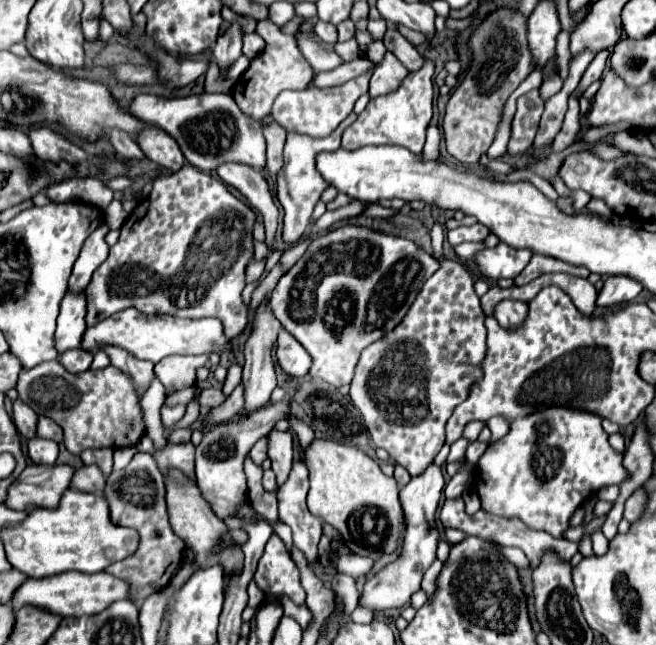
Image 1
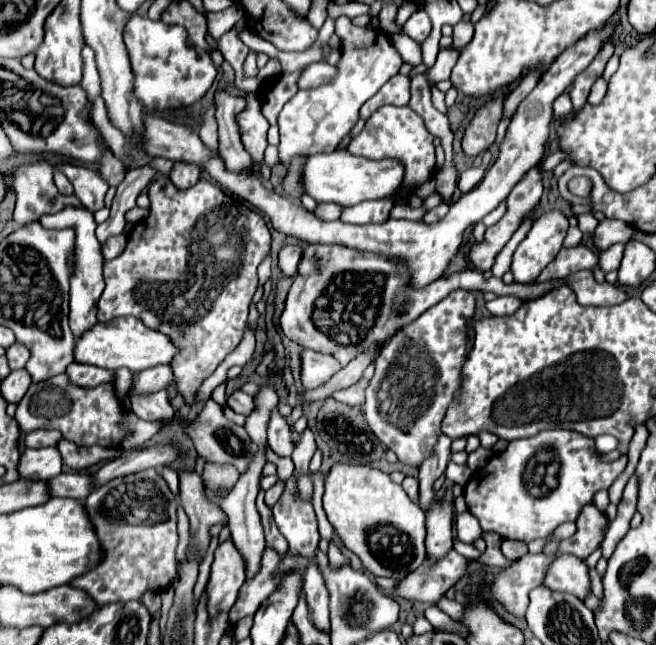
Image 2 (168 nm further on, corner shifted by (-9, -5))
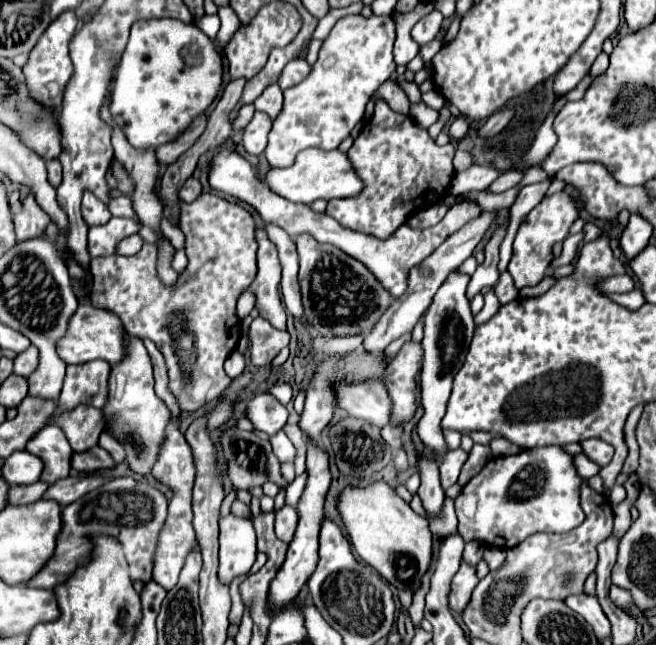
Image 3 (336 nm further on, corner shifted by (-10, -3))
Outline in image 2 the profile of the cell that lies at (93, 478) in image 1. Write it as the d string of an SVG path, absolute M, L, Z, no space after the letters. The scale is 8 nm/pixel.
M68 472L68 474L58 474L46 482L48 494L50 496L68 496L74 500L84 500L92 492L92 478L90 474L78 474L78 472Z

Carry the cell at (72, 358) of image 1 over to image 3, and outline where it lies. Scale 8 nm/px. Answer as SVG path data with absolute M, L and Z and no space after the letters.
M103 360L67 366L59 410L71 410L79 404L105 406L109 400L109 374L111 366Z

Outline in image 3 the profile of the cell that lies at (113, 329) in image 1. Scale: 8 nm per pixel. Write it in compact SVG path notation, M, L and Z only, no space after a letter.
M87 302L87 304L79 304L75 316L69 320L69 328L67 328L65 336L59 340L57 352L67 364L105 360L111 366L115 366L127 358L127 342L129 342L129 334L125 330L123 322L119 320L119 316L115 316L113 312L103 312L99 308L91 308L91 304Z

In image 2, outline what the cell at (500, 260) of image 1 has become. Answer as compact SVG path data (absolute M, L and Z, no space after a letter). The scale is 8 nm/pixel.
M548 210L534 220L532 230L520 242L512 258L516 282L534 282L538 274L556 258L568 230L568 218L560 210Z

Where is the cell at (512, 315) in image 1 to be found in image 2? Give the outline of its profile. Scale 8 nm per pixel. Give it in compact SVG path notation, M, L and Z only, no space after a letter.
M498 296L492 302L486 302L486 308L494 314L494 316L506 316L506 314L514 314L520 308L522 300L516 296Z

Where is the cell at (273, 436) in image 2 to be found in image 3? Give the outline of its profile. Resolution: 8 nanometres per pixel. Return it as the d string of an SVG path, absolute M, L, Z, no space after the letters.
M257 394L247 402L247 418L257 430L269 436L275 436L283 428L287 416L287 408L271 394Z

